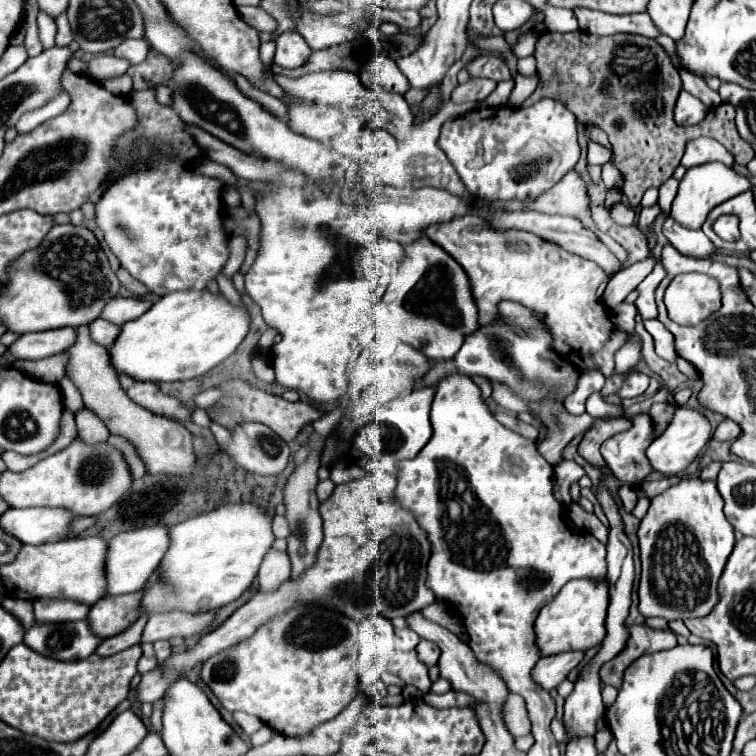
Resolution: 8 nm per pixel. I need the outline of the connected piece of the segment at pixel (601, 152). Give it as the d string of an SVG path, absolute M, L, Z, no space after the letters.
M594 141L588 143L588 165L604 165L610 157L612 157L612 153L606 147L602 147Z

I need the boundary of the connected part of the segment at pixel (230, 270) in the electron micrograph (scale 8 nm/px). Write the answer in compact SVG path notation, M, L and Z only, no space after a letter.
M232 237L232 239L228 239L228 249L230 249L230 257L228 257L222 273L226 277L232 277L240 269L240 265L242 265L244 251L246 251L246 241L238 239L238 237Z

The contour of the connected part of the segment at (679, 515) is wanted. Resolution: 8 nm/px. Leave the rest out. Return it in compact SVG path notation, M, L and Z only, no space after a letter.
M682 479L678 485L656 495L646 517L640 521L642 577L638 611L644 617L674 619L706 617L718 605L718 581L734 549L734 529L722 511L722 497L714 481Z

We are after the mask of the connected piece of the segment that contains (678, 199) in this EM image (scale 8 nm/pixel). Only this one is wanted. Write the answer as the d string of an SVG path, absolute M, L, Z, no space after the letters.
M706 163L706 165L692 167L686 171L684 179L678 185L678 193L672 201L670 217L674 217L686 229L700 229L702 223L706 221L706 215L710 213L710 209L714 209L722 201L751 188L752 185L748 178L739 175L732 167L726 167L724 163Z

